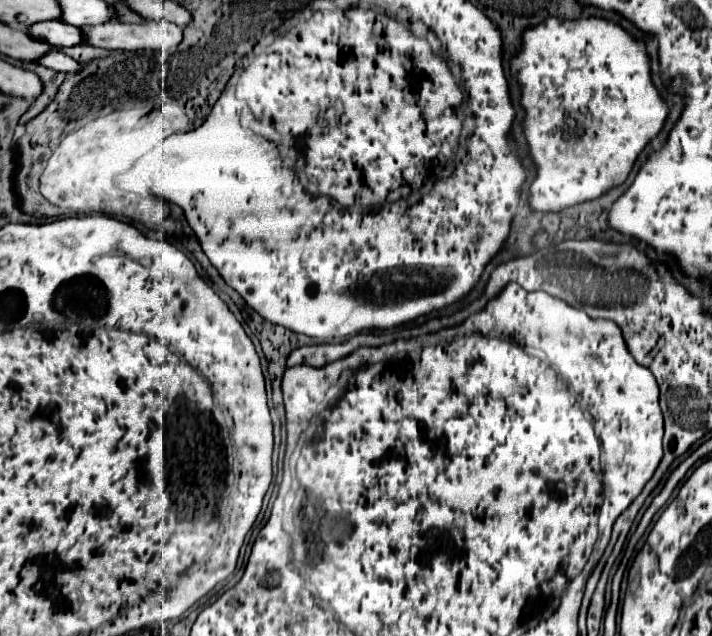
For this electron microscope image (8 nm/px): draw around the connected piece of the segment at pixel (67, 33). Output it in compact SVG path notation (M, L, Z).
M58 20L32 24L28 28L28 34L34 36L36 40L46 40L48 44L54 44L58 48L66 48L66 46L74 46L74 44L82 42L82 36L80 36L78 28L68 26L64 22L58 22Z

